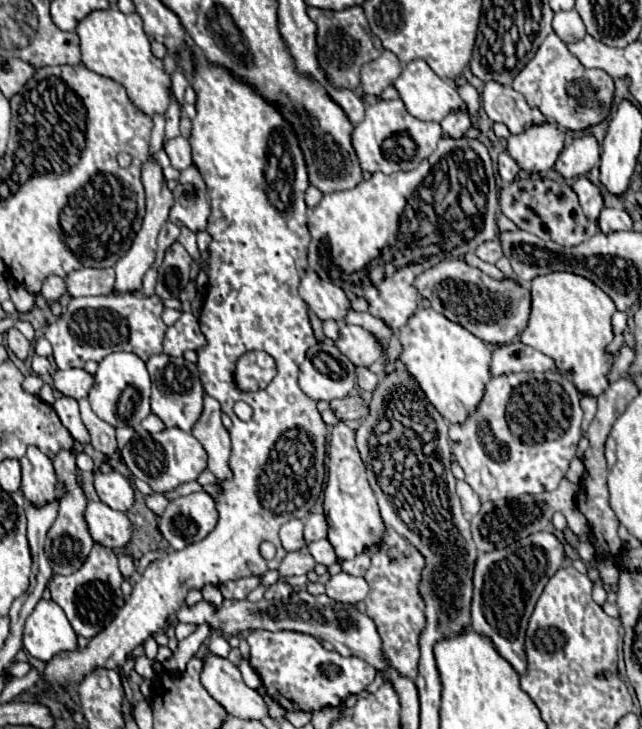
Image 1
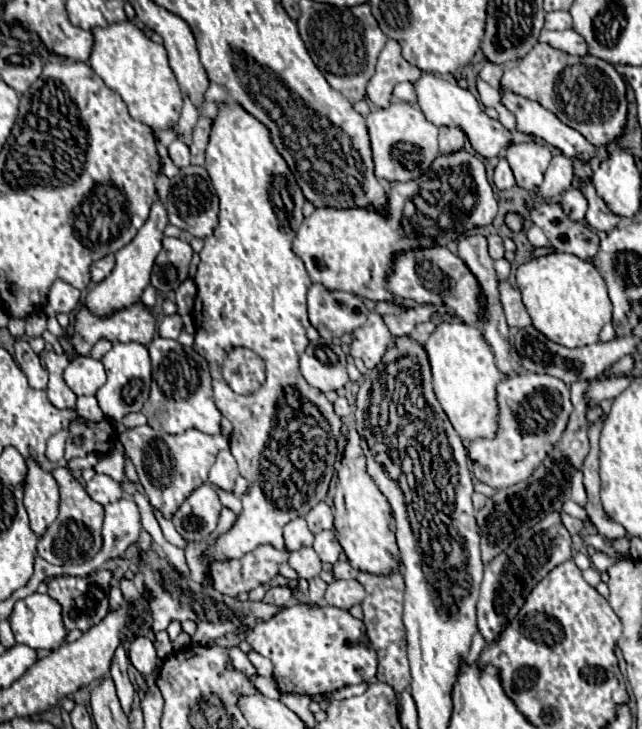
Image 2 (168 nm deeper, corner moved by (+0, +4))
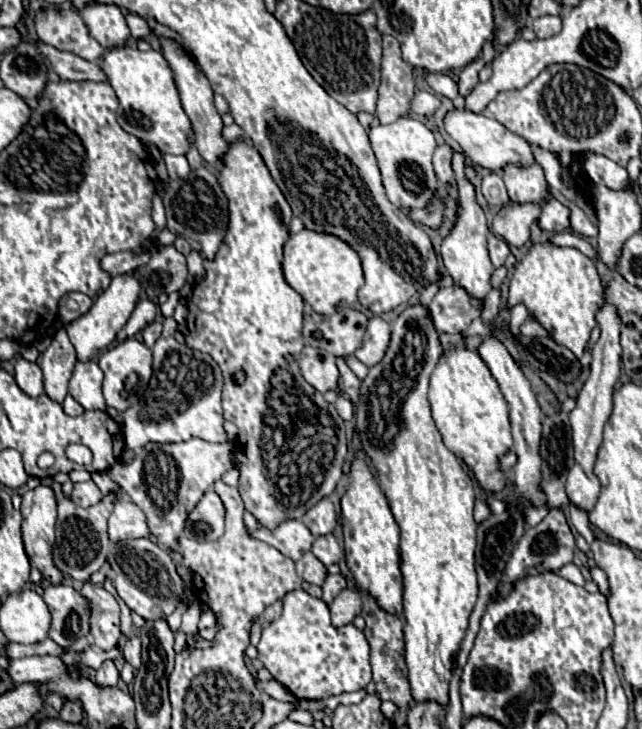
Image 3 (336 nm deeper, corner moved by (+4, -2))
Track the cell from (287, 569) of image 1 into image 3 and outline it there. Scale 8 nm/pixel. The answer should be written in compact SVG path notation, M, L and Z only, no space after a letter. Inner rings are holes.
M306 552L298 562L296 562L296 572L298 576L308 582L308 584L316 584L320 586L326 578L326 566L322 562L318 562L318 558L314 558L312 552Z

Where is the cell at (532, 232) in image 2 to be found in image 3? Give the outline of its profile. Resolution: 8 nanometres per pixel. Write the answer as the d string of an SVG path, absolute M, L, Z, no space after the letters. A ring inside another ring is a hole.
M564 231L558 234L554 234L550 239L550 242L554 245L561 247L574 247L580 250L583 254L593 259L598 255L596 250L587 242L583 237L574 235L573 233Z

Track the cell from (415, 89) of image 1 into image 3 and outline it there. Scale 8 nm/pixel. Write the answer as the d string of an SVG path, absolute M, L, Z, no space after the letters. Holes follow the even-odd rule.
M452 108L444 114L444 128L460 144L460 148L472 160L474 166L482 166L482 168L498 172L506 164L528 166L530 162L534 162L532 152L530 152L530 144L522 136L512 134L500 122L486 118L484 114L476 114L476 112L464 110L464 108Z

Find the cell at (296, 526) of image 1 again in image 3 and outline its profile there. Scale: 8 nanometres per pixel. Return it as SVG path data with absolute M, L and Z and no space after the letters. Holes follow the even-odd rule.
M286 520L276 530L260 528L258 538L276 546L284 556L292 558L294 562L302 558L302 554L308 552L310 546L314 544L314 536L300 520Z

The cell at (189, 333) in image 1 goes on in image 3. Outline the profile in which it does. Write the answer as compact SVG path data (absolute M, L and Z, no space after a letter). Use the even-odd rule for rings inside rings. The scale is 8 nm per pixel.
M152 322L152 324L148 324L148 326L144 328L142 336L144 336L144 344L146 344L148 348L152 348L154 342L162 336L162 324L160 324L160 322Z

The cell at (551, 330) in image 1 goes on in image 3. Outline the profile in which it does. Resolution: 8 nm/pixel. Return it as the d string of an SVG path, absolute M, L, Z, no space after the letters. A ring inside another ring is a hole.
M534 244L516 264L510 278L507 306L524 304L530 316L550 334L554 342L582 356L592 328L598 324L596 314L604 306L604 290L594 262L576 248L558 248L552 244Z

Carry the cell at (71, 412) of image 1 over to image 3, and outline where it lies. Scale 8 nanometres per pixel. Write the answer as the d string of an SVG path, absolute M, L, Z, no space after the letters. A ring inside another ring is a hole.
M61 328L56 332L50 348L42 354L40 362L40 368L44 372L44 390L50 400L58 404L64 402L74 362L76 362L74 346L66 336L66 328Z

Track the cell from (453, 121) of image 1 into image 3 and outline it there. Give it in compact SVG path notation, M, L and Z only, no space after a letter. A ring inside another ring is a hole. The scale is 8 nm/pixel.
M440 144L434 150L434 170L440 182L452 182L454 170L452 170L452 148L448 144Z

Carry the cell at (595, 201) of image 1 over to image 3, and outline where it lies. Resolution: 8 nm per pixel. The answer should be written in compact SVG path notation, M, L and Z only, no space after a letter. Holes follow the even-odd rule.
M552 198L542 208L542 216L540 216L538 224L540 224L542 230L546 230L550 234L564 232L564 230L570 228L570 208Z

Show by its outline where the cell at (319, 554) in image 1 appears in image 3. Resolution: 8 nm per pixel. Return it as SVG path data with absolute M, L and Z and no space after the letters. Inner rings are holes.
M326 534L326 536L318 536L316 542L312 544L312 554L324 564L324 566L330 566L330 564L336 564L344 558L344 550L342 546L336 542L336 538L332 534Z

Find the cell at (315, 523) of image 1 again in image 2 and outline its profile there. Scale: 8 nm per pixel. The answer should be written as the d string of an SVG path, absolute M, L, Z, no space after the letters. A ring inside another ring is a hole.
M320 502L318 506L314 506L308 514L306 514L306 522L312 534L318 534L322 530L332 530L332 510L326 502Z

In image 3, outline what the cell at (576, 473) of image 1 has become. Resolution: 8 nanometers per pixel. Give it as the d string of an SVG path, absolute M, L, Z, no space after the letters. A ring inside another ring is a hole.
M570 504L570 524L586 538L587 542L591 545L595 537L592 530L590 530L590 522L588 522L588 514L578 508L576 504Z

